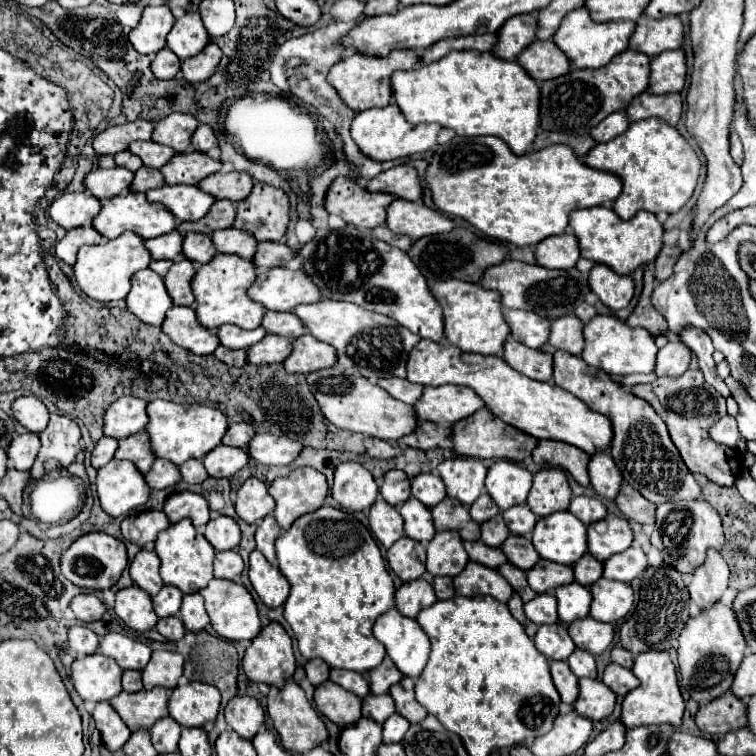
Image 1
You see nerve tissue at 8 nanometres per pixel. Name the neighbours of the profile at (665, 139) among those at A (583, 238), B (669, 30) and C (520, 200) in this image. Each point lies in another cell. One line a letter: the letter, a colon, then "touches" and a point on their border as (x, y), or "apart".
A: touches (633, 215)
B: apart
C: touches (610, 173)

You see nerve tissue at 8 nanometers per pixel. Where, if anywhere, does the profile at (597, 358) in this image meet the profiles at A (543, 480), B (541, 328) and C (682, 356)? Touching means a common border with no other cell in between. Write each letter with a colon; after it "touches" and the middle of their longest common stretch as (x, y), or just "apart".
A: apart
B: apart
C: touches (655, 360)

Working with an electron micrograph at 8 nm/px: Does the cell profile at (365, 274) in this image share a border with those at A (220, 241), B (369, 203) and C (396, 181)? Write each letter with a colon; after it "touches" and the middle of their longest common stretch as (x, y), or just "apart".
A: apart
B: touches (357, 227)
C: apart

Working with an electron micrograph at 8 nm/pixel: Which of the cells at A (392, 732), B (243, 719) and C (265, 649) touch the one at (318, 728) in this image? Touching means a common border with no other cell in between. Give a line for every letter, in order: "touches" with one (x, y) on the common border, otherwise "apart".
A: apart
B: touches (265, 711)
C: touches (281, 686)

